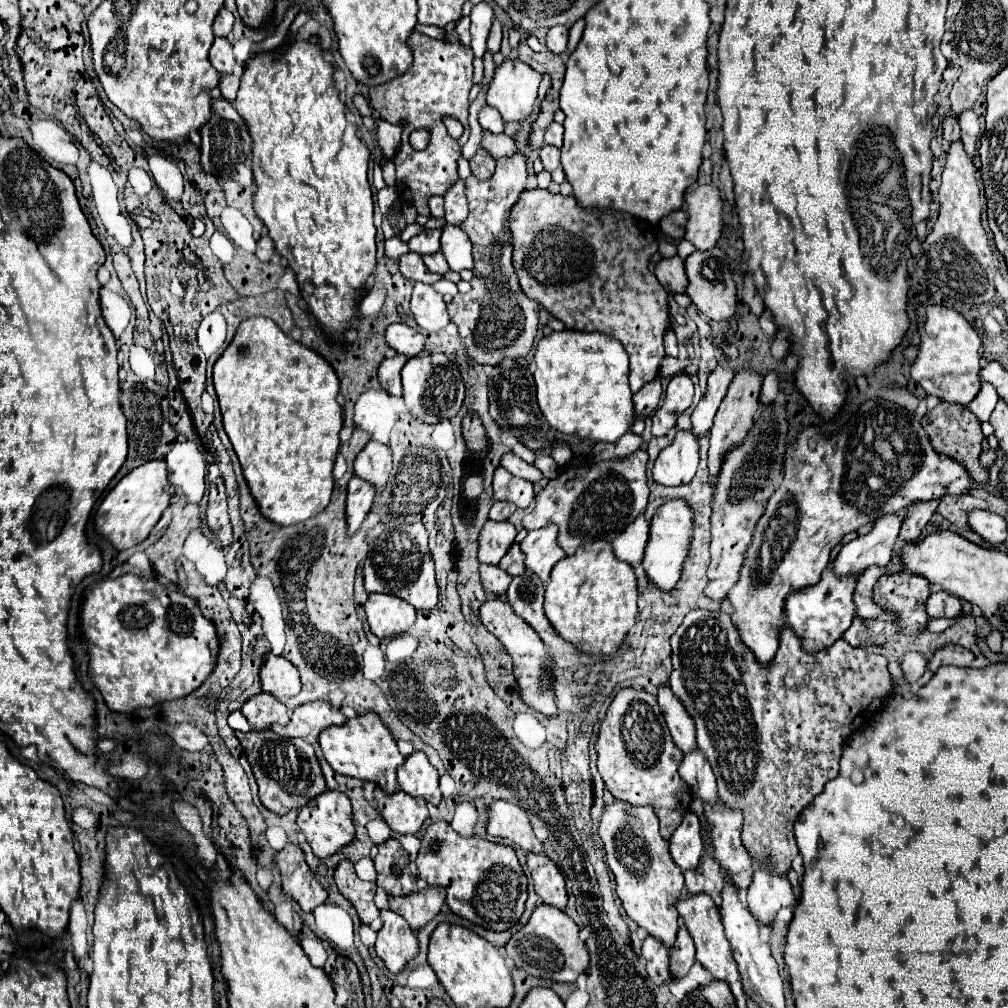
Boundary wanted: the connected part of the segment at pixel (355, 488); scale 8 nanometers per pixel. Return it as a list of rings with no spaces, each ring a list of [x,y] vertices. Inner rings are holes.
[[[353,476],[349,480],[347,488],[347,524],[349,524],[349,534],[357,532],[365,514],[371,510],[373,500],[375,500],[375,486],[359,476]]]

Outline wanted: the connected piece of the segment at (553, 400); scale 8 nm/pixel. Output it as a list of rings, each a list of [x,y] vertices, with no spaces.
[[[561,330],[541,338],[535,350],[537,404],[549,426],[561,434],[615,444],[635,420],[629,390],[629,356],[617,340],[595,332]]]

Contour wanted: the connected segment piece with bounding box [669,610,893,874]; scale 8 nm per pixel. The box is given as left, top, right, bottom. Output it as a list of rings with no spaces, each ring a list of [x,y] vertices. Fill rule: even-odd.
[[[691,610],[683,624],[677,628],[677,632],[671,636],[671,646],[673,646],[673,672],[671,672],[671,678],[669,678],[669,684],[671,684],[671,690],[683,698],[683,704],[687,708],[687,712],[693,716],[695,720],[695,726],[697,726],[697,746],[707,754],[711,766],[713,766],[713,772],[717,776],[717,788],[719,788],[719,798],[731,806],[731,808],[739,808],[743,810],[743,832],[741,832],[741,838],[743,838],[743,844],[747,848],[747,852],[755,858],[765,858],[769,856],[771,864],[775,866],[777,872],[785,874],[789,868],[791,868],[791,860],[795,858],[797,854],[797,844],[795,844],[795,836],[793,836],[793,822],[797,820],[799,812],[811,804],[811,800],[823,792],[823,786],[837,776],[839,772],[839,758],[841,758],[841,750],[843,750],[843,744],[845,740],[857,730],[857,724],[861,724],[861,720],[869,718],[873,712],[877,712],[881,708],[881,704],[885,702],[885,698],[893,692],[893,682],[889,678],[889,672],[887,672],[887,664],[885,664],[885,658],[883,656],[877,656],[877,654],[869,654],[865,652],[863,648],[853,648],[849,646],[845,640],[837,640],[835,644],[831,644],[831,648],[827,648],[827,652],[831,654],[831,662],[817,662],[817,656],[815,654],[809,654],[805,648],[803,648],[803,638],[799,638],[791,628],[783,626],[781,628],[781,634],[779,634],[779,650],[775,654],[775,658],[763,666],[755,660],[755,654],[743,644],[741,638],[735,636],[735,624],[731,622],[731,616],[721,612],[721,610]]]

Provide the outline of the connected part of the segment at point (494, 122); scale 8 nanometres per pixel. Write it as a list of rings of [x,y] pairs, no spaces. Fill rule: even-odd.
[[[487,106],[479,112],[479,124],[485,130],[503,130],[503,118],[491,106]]]

